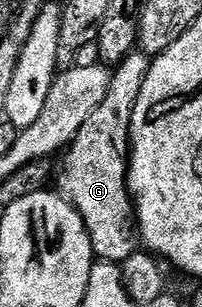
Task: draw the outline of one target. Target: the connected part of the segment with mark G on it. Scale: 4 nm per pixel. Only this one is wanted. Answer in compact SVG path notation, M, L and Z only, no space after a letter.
M141 52L129 54L113 71L110 80L110 91L104 96L104 102L88 120L80 132L66 147L62 162L62 171L57 171L57 189L62 197L68 199L80 212L84 224L88 228L88 236L92 240L95 259L104 262L126 262L128 256L136 253L136 219L134 217L134 200L130 197L130 184L128 181L128 167L130 165L130 120L132 108L136 104L136 96L140 96L140 88L144 84L144 76L150 71L151 59Z

